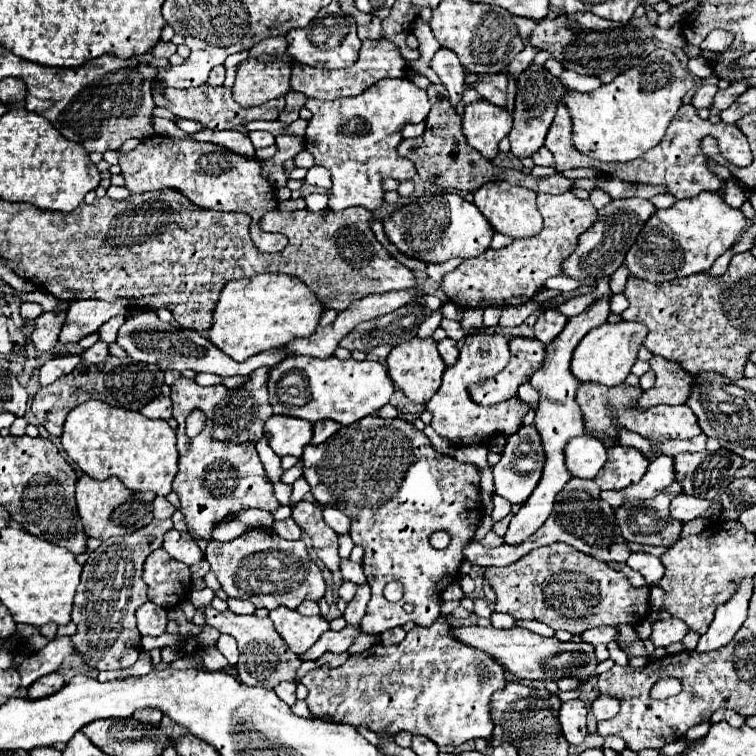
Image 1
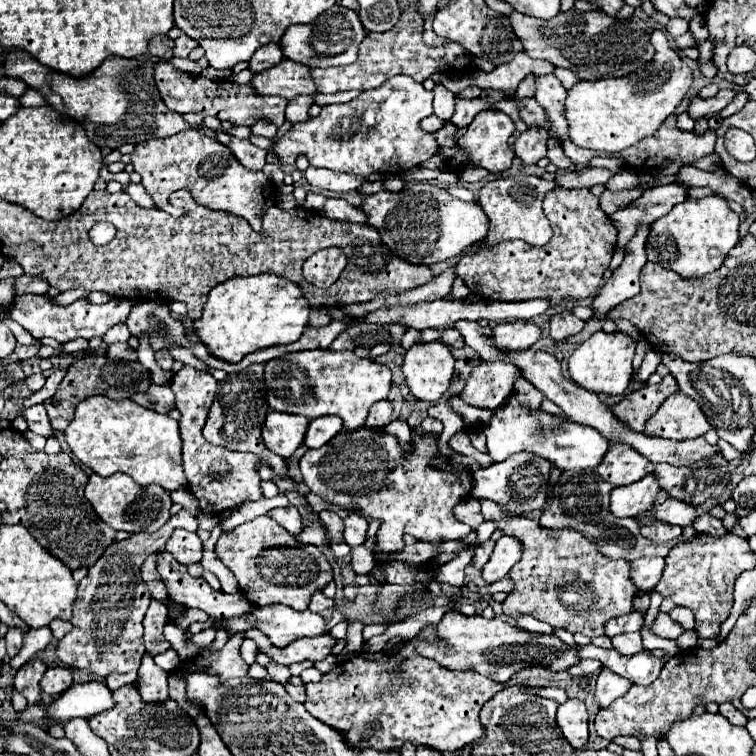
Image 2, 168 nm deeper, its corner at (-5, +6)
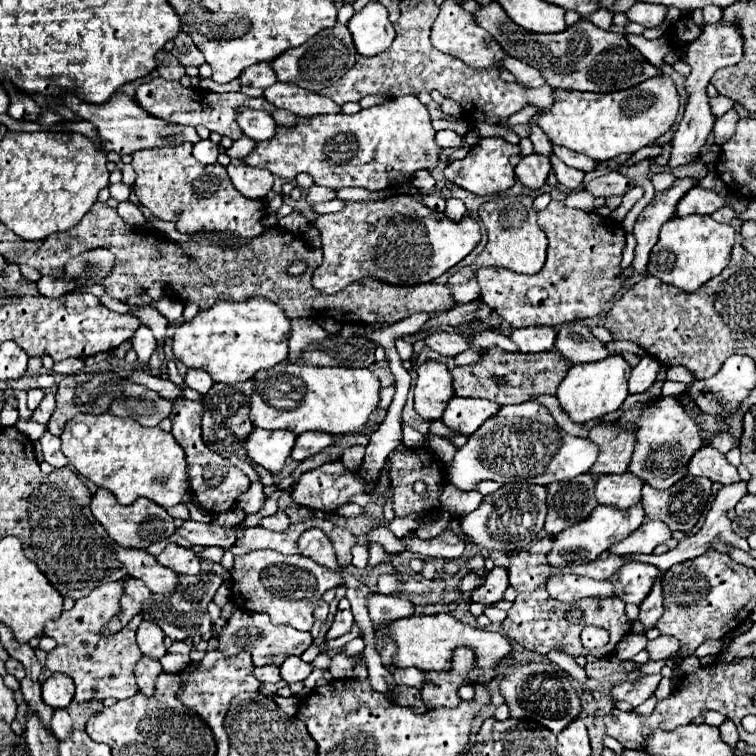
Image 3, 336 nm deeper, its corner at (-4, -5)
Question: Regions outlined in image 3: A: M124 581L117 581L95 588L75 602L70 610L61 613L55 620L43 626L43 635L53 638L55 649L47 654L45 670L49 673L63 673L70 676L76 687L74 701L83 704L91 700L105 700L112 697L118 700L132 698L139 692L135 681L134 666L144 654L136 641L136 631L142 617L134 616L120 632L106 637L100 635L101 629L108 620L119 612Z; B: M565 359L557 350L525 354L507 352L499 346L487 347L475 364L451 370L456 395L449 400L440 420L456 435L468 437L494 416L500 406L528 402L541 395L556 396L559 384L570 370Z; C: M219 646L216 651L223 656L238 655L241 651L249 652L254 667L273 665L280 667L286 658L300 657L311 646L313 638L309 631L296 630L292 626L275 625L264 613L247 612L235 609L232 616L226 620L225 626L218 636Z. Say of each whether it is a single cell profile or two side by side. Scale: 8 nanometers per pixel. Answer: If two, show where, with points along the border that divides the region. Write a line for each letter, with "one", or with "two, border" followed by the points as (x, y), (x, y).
A: one
B: two, border (456, 395), (490, 399), (499, 406)
C: one

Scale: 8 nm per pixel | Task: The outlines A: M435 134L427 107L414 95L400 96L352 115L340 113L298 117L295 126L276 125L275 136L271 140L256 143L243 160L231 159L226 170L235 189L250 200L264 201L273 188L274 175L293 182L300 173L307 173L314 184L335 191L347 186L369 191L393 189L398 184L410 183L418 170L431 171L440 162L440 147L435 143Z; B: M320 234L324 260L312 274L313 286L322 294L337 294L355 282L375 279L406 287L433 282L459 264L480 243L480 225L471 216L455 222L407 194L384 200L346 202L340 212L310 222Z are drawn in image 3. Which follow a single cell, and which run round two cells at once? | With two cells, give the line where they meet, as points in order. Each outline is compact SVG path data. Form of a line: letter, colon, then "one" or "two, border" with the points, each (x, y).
A: two, border (242, 160), (248, 166), (263, 167), (273, 175)
B: one

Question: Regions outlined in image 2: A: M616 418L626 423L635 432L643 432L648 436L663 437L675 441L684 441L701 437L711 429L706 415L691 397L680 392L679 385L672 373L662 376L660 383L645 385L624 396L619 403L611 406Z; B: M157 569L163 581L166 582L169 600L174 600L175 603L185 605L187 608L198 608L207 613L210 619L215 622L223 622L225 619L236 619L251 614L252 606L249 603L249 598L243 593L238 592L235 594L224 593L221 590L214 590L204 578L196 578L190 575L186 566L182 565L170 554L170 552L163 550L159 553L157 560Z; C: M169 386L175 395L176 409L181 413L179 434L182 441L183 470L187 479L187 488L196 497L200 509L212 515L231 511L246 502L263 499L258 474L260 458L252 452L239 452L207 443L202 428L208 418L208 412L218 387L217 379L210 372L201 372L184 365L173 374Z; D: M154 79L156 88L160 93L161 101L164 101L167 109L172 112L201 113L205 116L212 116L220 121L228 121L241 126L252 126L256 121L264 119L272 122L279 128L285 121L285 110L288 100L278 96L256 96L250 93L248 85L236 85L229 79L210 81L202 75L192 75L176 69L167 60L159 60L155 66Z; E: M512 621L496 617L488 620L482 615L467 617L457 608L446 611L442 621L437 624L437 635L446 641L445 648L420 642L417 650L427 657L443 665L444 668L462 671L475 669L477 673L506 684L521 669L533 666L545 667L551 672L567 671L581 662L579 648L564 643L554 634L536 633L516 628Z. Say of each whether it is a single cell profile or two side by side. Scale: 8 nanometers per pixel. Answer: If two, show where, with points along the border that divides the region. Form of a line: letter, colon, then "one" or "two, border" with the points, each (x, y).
A: two, border (679, 392), (671, 394), (658, 406), (645, 421), (643, 431)
B: one
C: one
D: one
E: one

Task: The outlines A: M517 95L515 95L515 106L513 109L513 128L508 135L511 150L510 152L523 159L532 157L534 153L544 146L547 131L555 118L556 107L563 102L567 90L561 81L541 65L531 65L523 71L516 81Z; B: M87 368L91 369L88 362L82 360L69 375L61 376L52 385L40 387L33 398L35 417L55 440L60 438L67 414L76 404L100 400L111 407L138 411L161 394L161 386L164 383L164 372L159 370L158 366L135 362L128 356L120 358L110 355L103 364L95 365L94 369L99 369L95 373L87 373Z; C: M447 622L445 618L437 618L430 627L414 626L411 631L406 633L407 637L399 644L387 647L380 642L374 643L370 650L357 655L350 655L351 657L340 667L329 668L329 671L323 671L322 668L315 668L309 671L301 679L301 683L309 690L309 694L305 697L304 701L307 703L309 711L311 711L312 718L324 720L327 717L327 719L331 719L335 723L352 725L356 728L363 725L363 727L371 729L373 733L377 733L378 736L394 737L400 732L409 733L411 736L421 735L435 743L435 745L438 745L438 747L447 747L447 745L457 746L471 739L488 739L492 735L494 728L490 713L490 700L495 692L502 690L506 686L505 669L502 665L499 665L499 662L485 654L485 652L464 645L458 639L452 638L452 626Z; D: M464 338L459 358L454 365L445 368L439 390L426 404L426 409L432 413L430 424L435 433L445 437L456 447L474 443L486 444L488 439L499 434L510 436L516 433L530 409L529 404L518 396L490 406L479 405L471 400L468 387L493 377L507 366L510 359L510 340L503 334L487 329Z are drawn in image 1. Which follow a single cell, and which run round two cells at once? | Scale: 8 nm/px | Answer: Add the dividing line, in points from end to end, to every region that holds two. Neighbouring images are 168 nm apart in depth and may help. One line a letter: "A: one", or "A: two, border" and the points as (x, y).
A: one
B: one
C: one
D: one

